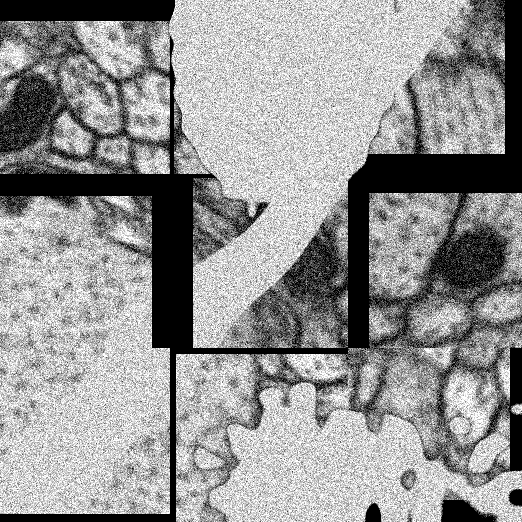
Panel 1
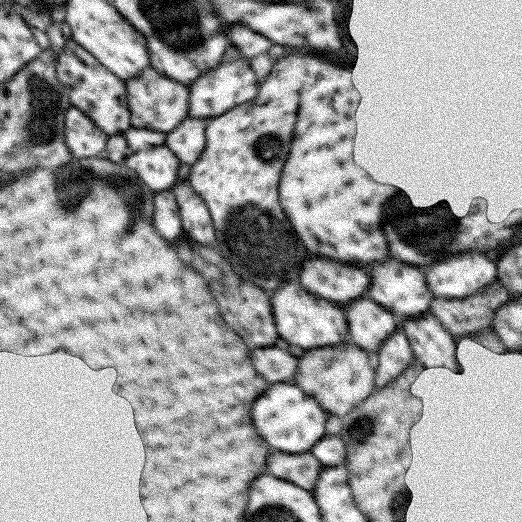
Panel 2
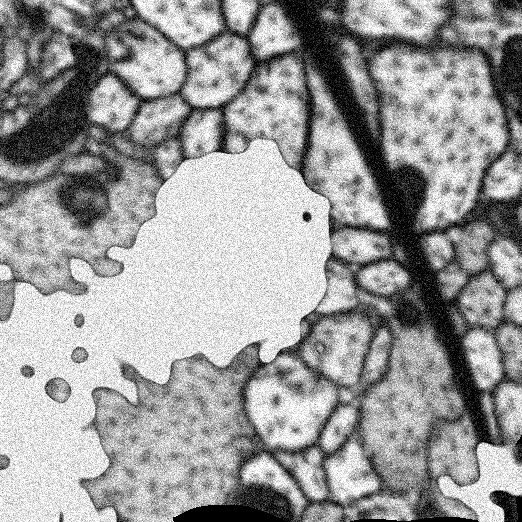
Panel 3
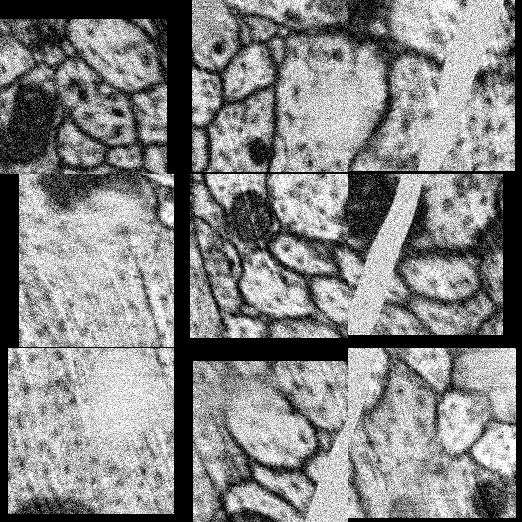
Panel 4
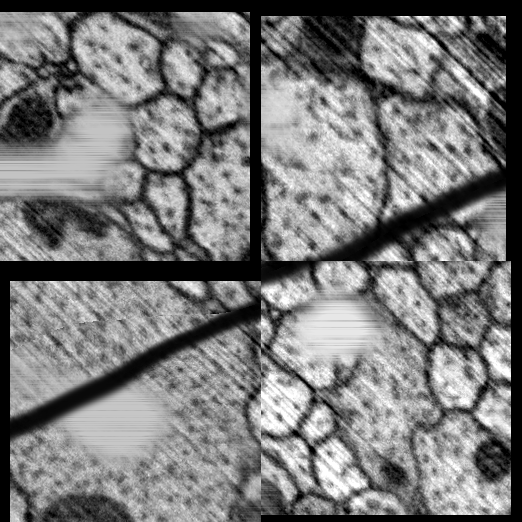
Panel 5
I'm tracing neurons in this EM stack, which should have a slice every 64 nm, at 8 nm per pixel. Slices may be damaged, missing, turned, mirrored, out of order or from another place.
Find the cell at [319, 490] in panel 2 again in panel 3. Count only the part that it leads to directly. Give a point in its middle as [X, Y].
[350, 477]

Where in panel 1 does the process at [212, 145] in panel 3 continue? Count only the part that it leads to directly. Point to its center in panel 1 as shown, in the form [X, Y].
[155, 164]

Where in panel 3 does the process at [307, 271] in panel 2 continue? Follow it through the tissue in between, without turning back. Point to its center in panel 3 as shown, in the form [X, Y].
[357, 247]

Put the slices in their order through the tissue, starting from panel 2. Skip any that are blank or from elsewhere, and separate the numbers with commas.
2, 4, 1, 5, 3

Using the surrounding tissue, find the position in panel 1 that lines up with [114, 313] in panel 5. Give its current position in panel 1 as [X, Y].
[62, 266]

